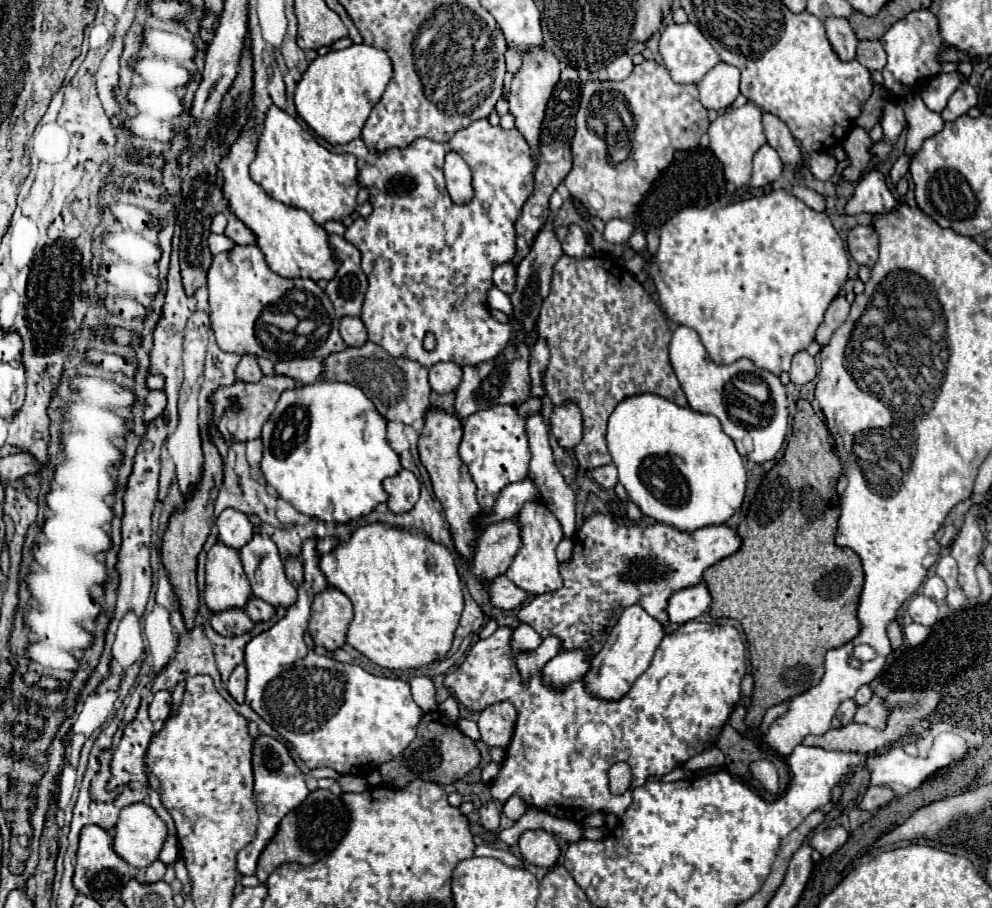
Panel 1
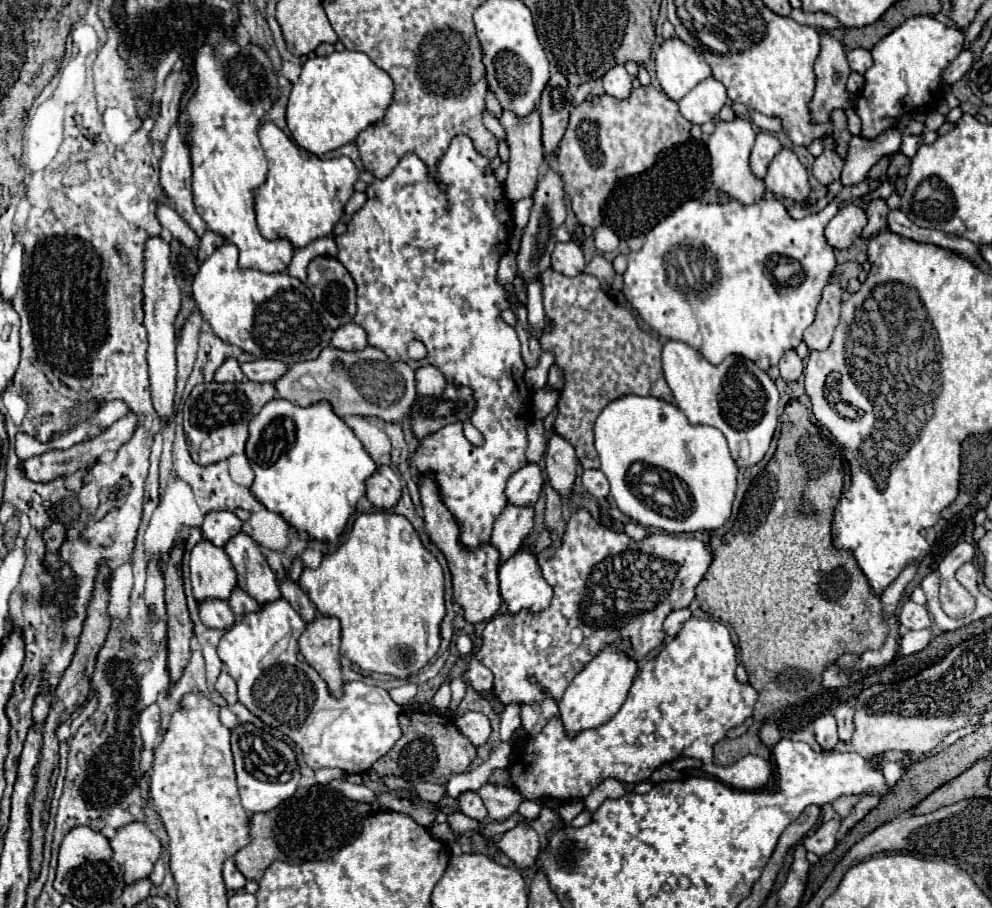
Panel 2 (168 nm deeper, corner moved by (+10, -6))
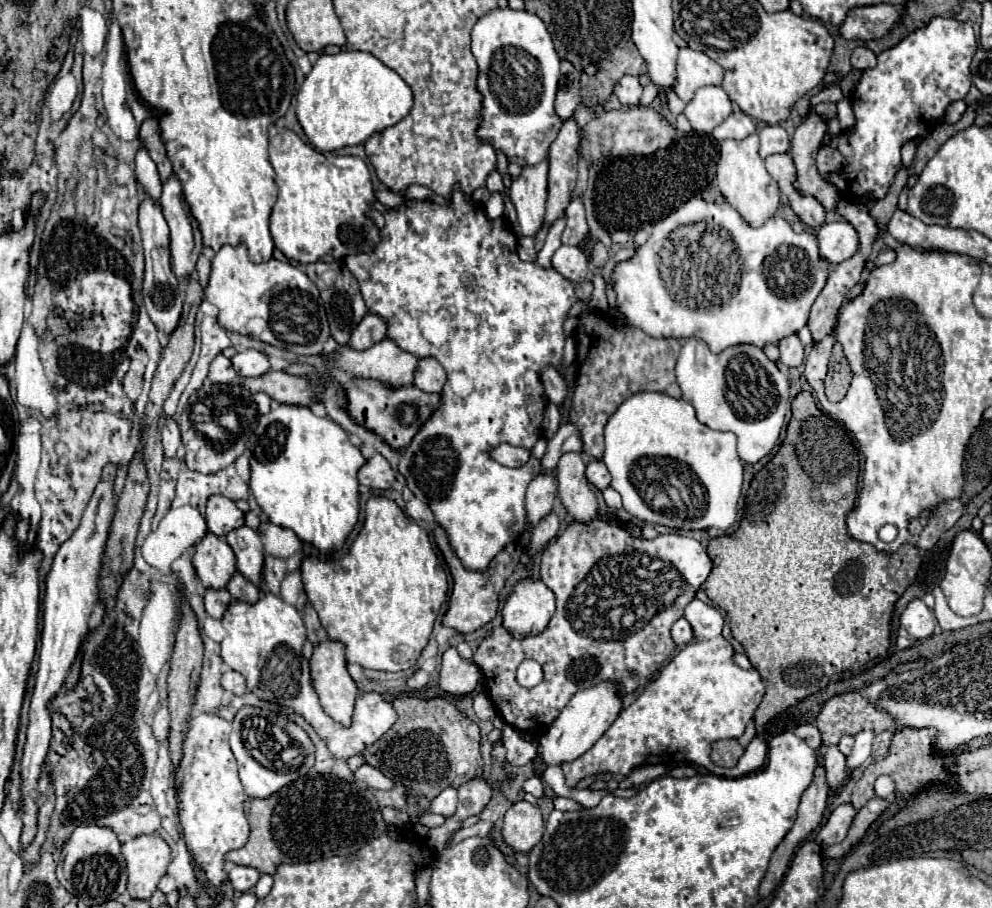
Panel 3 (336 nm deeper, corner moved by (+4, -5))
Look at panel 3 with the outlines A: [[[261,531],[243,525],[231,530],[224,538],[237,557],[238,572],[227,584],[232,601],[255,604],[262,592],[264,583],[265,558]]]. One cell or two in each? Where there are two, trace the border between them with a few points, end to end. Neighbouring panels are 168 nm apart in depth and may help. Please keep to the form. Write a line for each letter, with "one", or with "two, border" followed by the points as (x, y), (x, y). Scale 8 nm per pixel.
A: two, border (238, 572), (249, 581), (260, 587)

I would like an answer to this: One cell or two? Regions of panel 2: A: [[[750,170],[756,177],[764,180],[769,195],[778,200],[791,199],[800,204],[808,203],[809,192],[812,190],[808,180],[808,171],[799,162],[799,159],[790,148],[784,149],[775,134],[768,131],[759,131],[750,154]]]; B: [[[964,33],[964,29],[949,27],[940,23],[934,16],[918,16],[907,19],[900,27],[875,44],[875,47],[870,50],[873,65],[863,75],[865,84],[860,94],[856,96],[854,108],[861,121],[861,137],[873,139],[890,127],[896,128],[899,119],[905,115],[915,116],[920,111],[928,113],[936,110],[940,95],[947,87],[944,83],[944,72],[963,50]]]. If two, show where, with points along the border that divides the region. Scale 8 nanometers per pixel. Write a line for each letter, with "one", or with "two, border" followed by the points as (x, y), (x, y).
A: two, border (784, 149), (768, 163), (764, 179)
B: one

